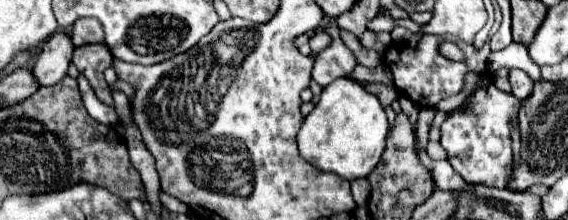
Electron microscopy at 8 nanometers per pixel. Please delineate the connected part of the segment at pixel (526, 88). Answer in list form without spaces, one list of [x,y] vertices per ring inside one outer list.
[[[511,70],[509,82],[511,82],[511,92],[513,92],[513,96],[517,96],[519,100],[527,100],[527,98],[531,96],[535,82],[533,82],[523,70]]]

